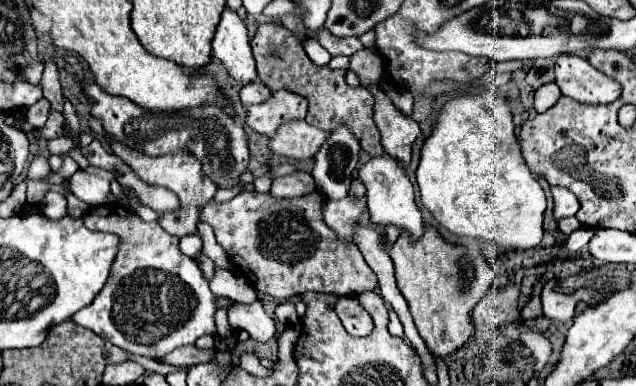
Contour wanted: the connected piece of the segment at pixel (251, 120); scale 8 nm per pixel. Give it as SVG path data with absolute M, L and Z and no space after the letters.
M279 89L265 103L247 107L245 123L249 129L271 137L285 119L303 119L307 113L307 99Z

